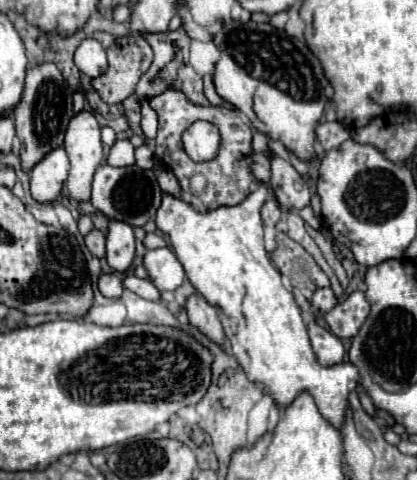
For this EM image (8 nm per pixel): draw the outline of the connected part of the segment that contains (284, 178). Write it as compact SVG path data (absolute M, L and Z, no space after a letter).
M272 154L270 164L272 164L270 184L282 210L302 210L304 206L308 206L310 188L304 182L304 178L292 168L292 164L276 154Z

